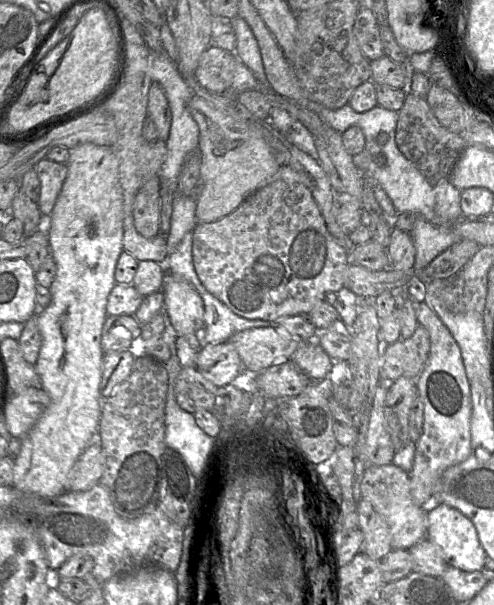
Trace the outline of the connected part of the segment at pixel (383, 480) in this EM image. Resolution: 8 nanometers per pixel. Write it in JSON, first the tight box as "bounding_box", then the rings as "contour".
{"bounding_box":[360,463,427,550],"contour":[[[393,463],[370,466],[364,471],[360,485],[361,499],[369,501],[375,511],[386,521],[393,550],[409,550],[427,537],[426,512],[418,506],[410,492],[410,476]]]}

